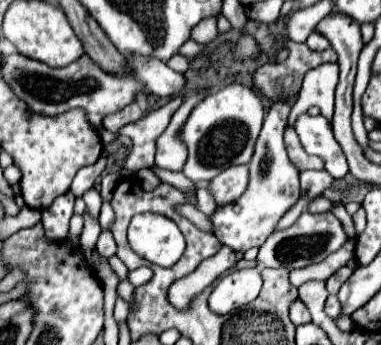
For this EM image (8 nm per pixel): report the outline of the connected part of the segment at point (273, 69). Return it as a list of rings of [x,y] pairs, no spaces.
[[[284,39],[282,47],[288,49],[286,61],[262,65],[252,75],[254,89],[270,101],[296,97],[300,91],[300,85],[302,85],[302,77],[308,69],[314,69],[322,63],[338,61],[336,51],[332,51],[332,49],[312,51],[306,45],[294,43],[290,39]]]

